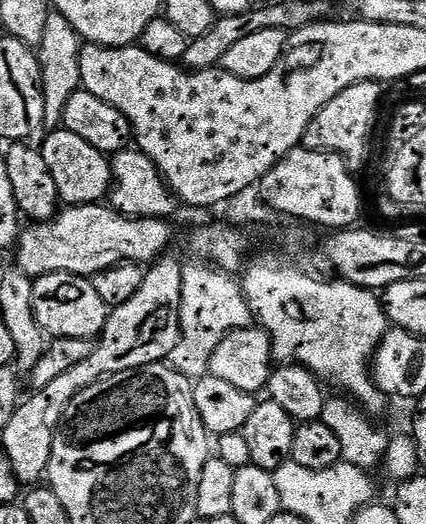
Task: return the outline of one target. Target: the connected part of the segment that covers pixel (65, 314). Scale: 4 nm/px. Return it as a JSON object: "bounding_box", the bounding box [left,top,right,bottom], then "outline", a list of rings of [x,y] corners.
{"bounding_box":[33,274,110,339],"outline":[[[47,274],[33,281],[34,314],[45,335],[57,338],[99,339],[110,308],[98,296],[91,277],[82,274]]]}

